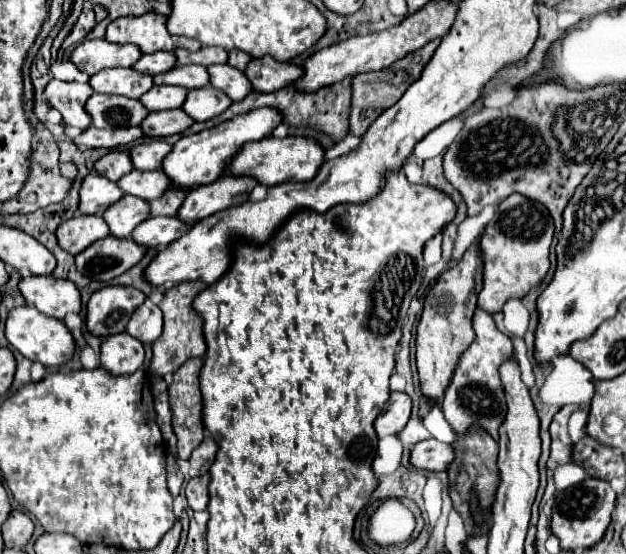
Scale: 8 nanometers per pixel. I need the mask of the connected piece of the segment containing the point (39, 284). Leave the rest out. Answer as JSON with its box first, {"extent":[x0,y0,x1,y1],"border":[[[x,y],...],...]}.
{"extent":[18,275,80,319],"border":[[[28,275],[18,283],[26,303],[40,313],[56,319],[64,319],[66,313],[80,313],[80,293],[68,279],[56,279],[52,275]]]}

